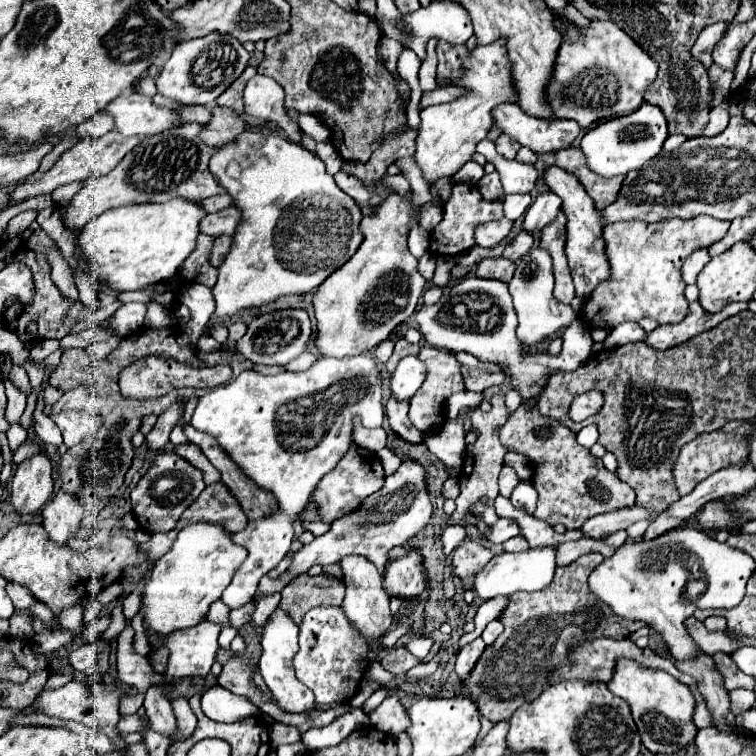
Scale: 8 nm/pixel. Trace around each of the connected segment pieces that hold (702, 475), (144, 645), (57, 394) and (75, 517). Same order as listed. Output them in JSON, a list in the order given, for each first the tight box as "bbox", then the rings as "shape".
[{"bbox":[672,423,748,495],"shape":[[[744,423],[730,433],[724,433],[724,431],[702,433],[700,437],[696,437],[688,445],[684,445],[684,449],[680,449],[678,459],[672,467],[672,475],[674,475],[674,481],[676,481],[678,493],[688,495],[700,481],[704,481],[706,477],[710,477],[714,471],[722,469],[724,465],[740,465],[740,461],[746,459],[746,447],[742,445],[742,435],[744,435],[746,429],[748,429],[748,425]]]},{"bbox":[132,631,150,657],"shape":[[[136,631],[136,637],[134,637],[134,643],[132,643],[132,645],[134,645],[134,651],[136,651],[138,655],[144,655],[144,657],[146,657],[146,655],[150,653],[150,643],[148,643],[148,639],[144,637],[144,631],[140,631],[140,633]]]},{"bbox":[42,385,62,409],"shape":[[[46,385],[44,391],[42,391],[42,397],[44,397],[44,405],[46,405],[46,409],[48,409],[48,407],[52,407],[52,405],[62,397],[62,391],[56,389],[56,387]]]},{"bbox":[42,489,84,547],"shape":[[[62,489],[50,499],[42,509],[42,527],[46,529],[50,541],[66,547],[66,541],[76,537],[84,515],[84,507],[74,497],[66,495]]]}]

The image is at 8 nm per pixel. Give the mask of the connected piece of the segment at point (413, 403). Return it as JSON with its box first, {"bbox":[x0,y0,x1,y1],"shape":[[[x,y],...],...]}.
{"bbox":[408,347,464,433],"shape":[[[422,347],[420,351],[420,359],[426,363],[426,379],[422,383],[422,387],[416,391],[416,395],[410,399],[410,411],[408,411],[408,419],[412,421],[412,425],[422,431],[422,433],[430,433],[442,427],[444,423],[444,401],[456,393],[456,391],[464,391],[464,381],[462,381],[462,365],[456,361],[454,353],[448,353],[446,349],[436,349],[436,347]]]}

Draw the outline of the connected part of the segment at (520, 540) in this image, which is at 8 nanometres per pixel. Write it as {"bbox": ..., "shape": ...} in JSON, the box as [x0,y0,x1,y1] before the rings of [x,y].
{"bbox":[503,535,529,552],"shape":[[[518,535],[504,542],[503,550],[506,552],[520,552],[529,548],[529,543],[522,535]]]}

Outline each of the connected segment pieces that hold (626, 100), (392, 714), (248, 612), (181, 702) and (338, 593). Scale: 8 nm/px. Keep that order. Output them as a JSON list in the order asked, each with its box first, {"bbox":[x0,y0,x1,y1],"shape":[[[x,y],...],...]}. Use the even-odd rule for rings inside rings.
[{"bbox":[548,19,658,129],"shape":[[[592,19],[590,29],[582,29],[582,31],[586,37],[580,43],[570,43],[564,37],[560,51],[558,51],[554,77],[548,83],[548,99],[552,101],[552,109],[558,119],[574,119],[580,123],[582,129],[586,129],[594,121],[606,121],[610,117],[628,115],[628,113],[636,111],[644,103],[644,93],[646,93],[648,85],[652,85],[652,81],[656,79],[658,65],[648,53],[644,53],[636,45],[636,41],[632,41],[632,37],[628,37],[612,21]]]},{"bbox":[370,695,408,737],"shape":[[[388,695],[372,713],[370,713],[370,723],[396,737],[400,733],[404,733],[408,729],[408,713],[404,709],[404,705],[398,701],[398,697],[394,695]]]},{"bbox":[230,601,254,629],"shape":[[[250,601],[248,605],[244,605],[244,607],[240,607],[240,609],[230,611],[230,623],[232,623],[236,629],[240,629],[240,625],[244,625],[244,623],[250,621],[252,613],[254,613],[254,601]]]},{"bbox":[172,697,196,741],"shape":[[[172,697],[172,709],[176,713],[178,723],[178,737],[174,737],[173,741],[184,741],[186,737],[190,737],[196,729],[196,715],[192,711],[192,707],[188,705],[186,697]]]},{"bbox":[278,573,344,625],"shape":[[[302,573],[282,589],[282,601],[278,607],[300,625],[304,613],[312,607],[340,607],[344,591],[344,581],[330,573],[320,573],[318,577]]]}]

